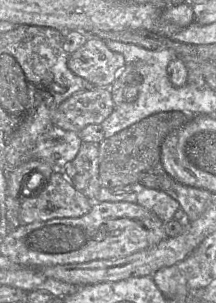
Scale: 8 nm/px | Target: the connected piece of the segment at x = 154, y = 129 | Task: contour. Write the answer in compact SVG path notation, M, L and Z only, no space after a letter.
M166 111L152 114L123 129L98 145L99 180L104 188L122 187L139 183L144 173L165 172L161 164L161 145L172 132L191 122L196 114Z

